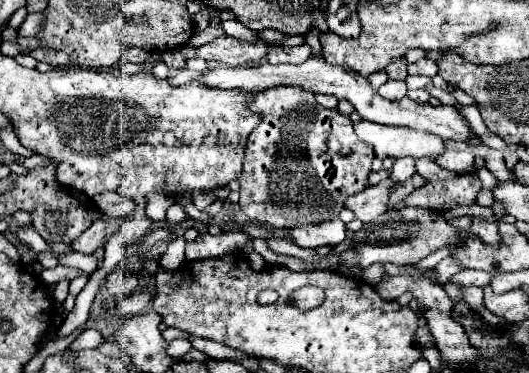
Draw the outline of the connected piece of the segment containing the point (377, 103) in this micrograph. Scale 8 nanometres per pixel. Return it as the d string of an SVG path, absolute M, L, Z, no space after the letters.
M309 57L301 65L271 65L271 63L241 65L241 67L217 65L217 67L205 69L201 73L199 83L209 85L209 87L219 87L219 89L235 89L237 87L247 93L251 93L251 91L255 93L261 89L277 87L277 85L299 85L303 89L311 89L313 93L329 93L329 95L335 95L337 99L351 101L355 111L361 113L361 117L367 121L375 121L375 123L383 123L383 125L405 125L405 127L413 127L413 129L421 129L421 131L431 131L435 135L453 139L453 141L461 141L461 143L479 139L479 135L471 129L471 125L469 125L467 117L461 113L461 109L457 109L453 105L439 105L439 107L431 107L429 103L421 105L407 97L401 101L387 101L387 99L379 97L379 93L375 89L371 89L369 81L365 77L361 77L359 73L355 73L353 69L333 67L333 65L325 63L325 59L319 59L319 57Z

